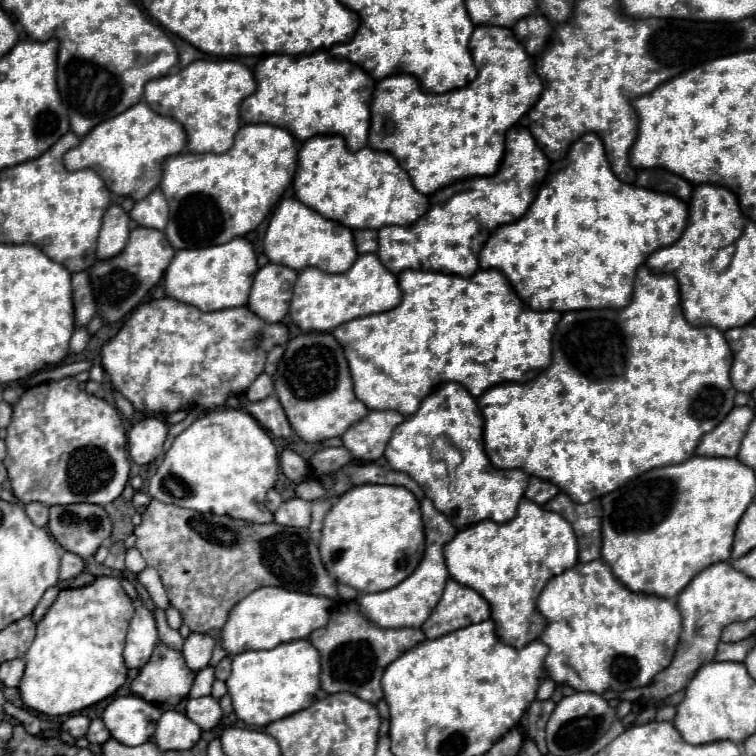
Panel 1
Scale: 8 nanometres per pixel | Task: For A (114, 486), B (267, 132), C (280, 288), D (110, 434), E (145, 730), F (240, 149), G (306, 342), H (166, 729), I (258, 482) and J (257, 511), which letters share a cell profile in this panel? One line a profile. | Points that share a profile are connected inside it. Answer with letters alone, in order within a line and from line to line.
A D
B F
C
E
G
H
I J

